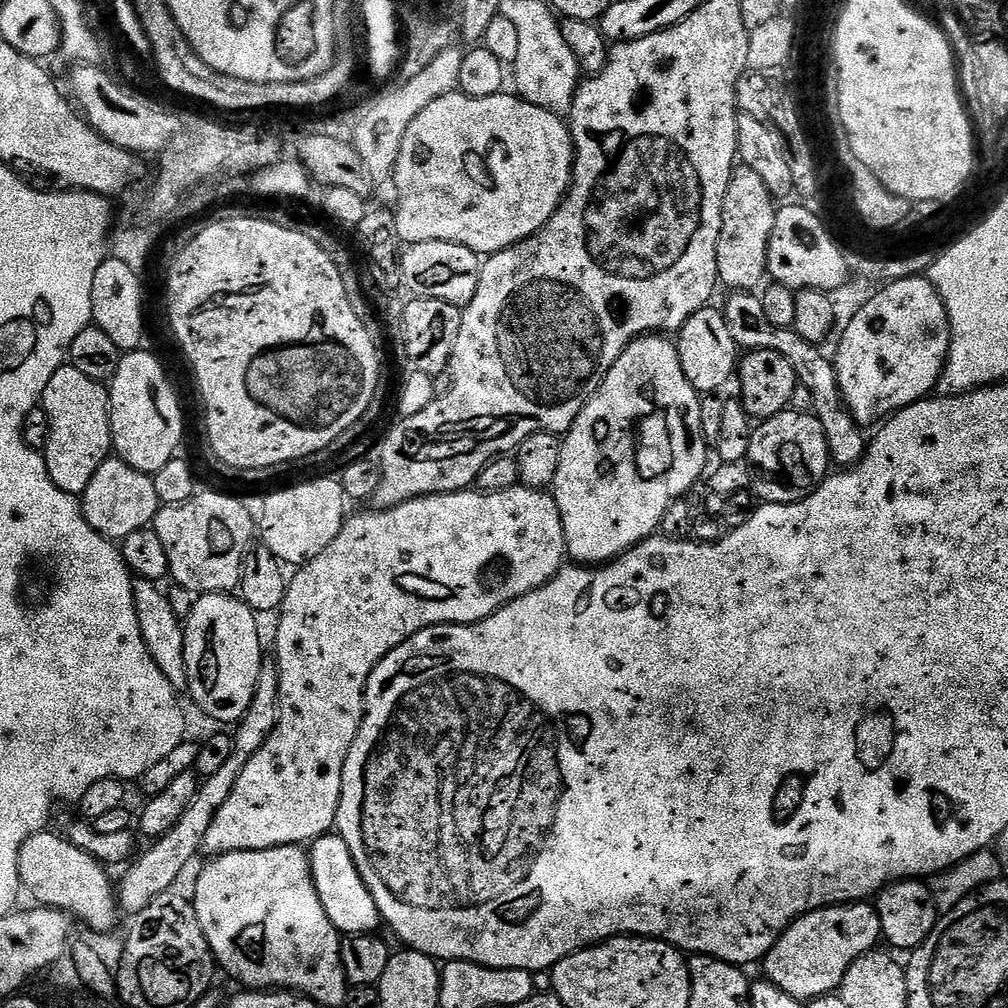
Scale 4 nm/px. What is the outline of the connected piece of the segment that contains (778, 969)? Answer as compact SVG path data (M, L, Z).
M849 902L837 904L831 908L817 908L800 916L785 932L778 938L778 942L768 951L762 961L764 967L763 975L771 984L778 986L786 994L794 999L807 1002L835 993L842 981L846 978L846 970L859 956L873 951L877 947L876 940L881 939L880 919L875 907L868 902Z

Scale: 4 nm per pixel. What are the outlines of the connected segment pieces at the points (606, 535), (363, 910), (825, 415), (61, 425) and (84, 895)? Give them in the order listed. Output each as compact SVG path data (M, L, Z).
M664 334L636 337L626 346L626 350L622 350L618 362L614 362L614 366L610 366L610 374L604 376L602 386L586 402L586 406L578 414L578 418L568 429L560 445L558 474L554 478L550 492L556 497L556 505L562 518L564 547L567 555L571 559L573 556L576 559L573 561L579 562L581 565L599 566L607 561L615 560L617 556L622 555L635 544L647 540L659 529L662 518L666 514L666 510L670 510L672 503L685 499L689 495L687 492L699 482L700 475L703 474L704 467L708 464L708 456L710 460L710 444L702 434L700 396L694 390L694 386L690 386L686 374L682 374L682 362L675 343Z
M329 834L311 841L310 859L318 898L322 898L322 906L326 906L326 914L338 931L342 934L376 932L382 924L380 911L366 882L362 882L362 874L358 874L358 866L354 866L350 846L346 846L344 839L339 834Z
M733 291L728 305L723 305L722 311L730 326L730 334L734 334L734 342L748 352L770 350L782 354L790 366L794 366L797 381L812 395L810 411L822 422L822 430L826 434L826 446L831 463L837 469L848 470L864 457L866 447L865 429L852 419L848 409L844 407L844 399L838 386L838 374L831 355L823 352L819 343L812 343L802 338L793 327L776 328L770 318L766 318L766 310L762 310L760 296L752 292Z
M65 363L50 378L42 397L44 413L50 418L50 438L48 445L42 449L44 461L48 463L50 478L62 490L73 494L83 494L86 486L90 486L90 478L94 478L94 470L109 459L112 446L112 416L108 412L108 388L101 381L86 378L82 370L75 368L72 363Z
M45 830L26 838L22 850L18 854L18 874L21 885L33 896L37 905L46 908L57 908L59 912L71 914L77 921L89 924L96 932L108 932L116 924L116 919L122 916L118 907L118 892L114 880L108 877L109 869L94 859L86 850L78 850L63 835L55 836L52 830Z

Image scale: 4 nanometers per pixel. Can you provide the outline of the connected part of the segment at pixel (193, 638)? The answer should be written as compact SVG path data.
M210 592L201 595L197 599L196 605L192 607L192 612L188 616L188 619L183 621L184 637L186 638L186 670L188 671L188 686L186 689L187 695L192 695L192 700L209 716L212 720L217 720L220 726L235 725L246 714L246 710L250 706L250 702L254 698L254 690L256 689L256 683L258 682L258 674L260 673L260 666L262 663L262 657L260 657L260 628L256 625L258 620L257 613L253 612L243 600L237 598L232 594L225 594L223 592Z

